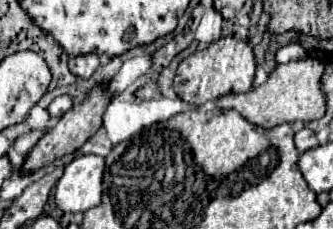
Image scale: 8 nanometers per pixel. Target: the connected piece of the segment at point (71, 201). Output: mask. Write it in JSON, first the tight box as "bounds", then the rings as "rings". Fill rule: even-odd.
{"bounds":[56,155,104,213],"rings":[[[80,155],[64,167],[64,175],[56,183],[56,205],[64,213],[84,213],[102,201],[102,173],[104,157],[100,155]]]}

